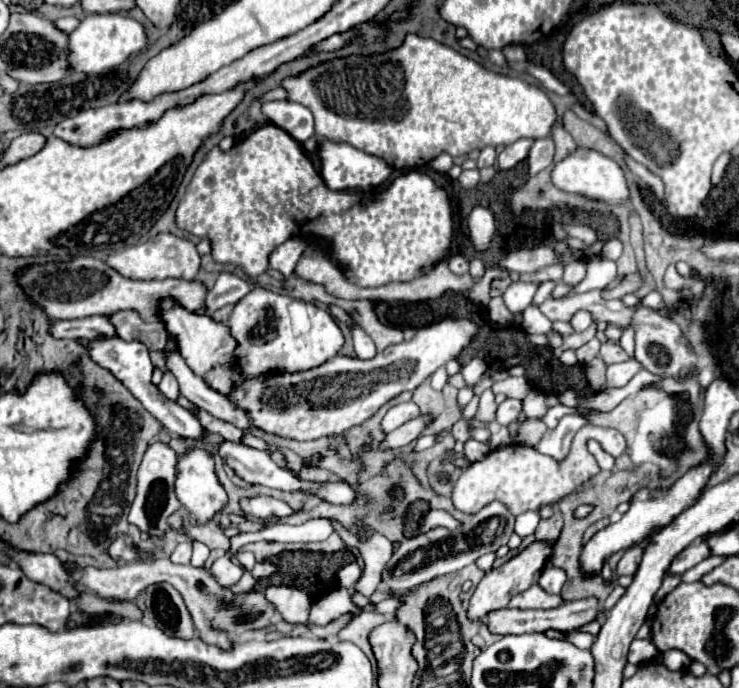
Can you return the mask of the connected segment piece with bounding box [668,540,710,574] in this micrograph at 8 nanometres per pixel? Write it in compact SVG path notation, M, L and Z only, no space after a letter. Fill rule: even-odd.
M696 540L694 544L690 544L688 548L684 548L670 564L668 574L684 574L686 570L690 570L692 566L696 566L698 562L702 562L704 558L710 556L708 544L706 540Z

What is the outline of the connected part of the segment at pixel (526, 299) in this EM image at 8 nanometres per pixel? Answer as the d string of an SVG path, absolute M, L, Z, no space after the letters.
M516 282L516 284L512 284L512 286L504 292L502 300L504 300L506 308L508 308L512 314L524 312L524 310L530 306L534 294L536 294L536 288L538 288L538 286L536 286L536 284L530 284L530 282Z

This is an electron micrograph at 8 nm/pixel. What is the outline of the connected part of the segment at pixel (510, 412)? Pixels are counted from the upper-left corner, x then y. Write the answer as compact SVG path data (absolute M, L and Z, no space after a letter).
M506 398L496 410L496 422L502 426L512 426L516 424L520 412L522 412L522 402L514 398Z

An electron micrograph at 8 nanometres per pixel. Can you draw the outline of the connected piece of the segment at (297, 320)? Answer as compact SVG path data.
M262 288L250 290L236 304L228 318L228 326L238 340L236 354L240 356L240 378L260 376L274 368L282 372L308 370L336 356L344 344L338 324L324 308Z

